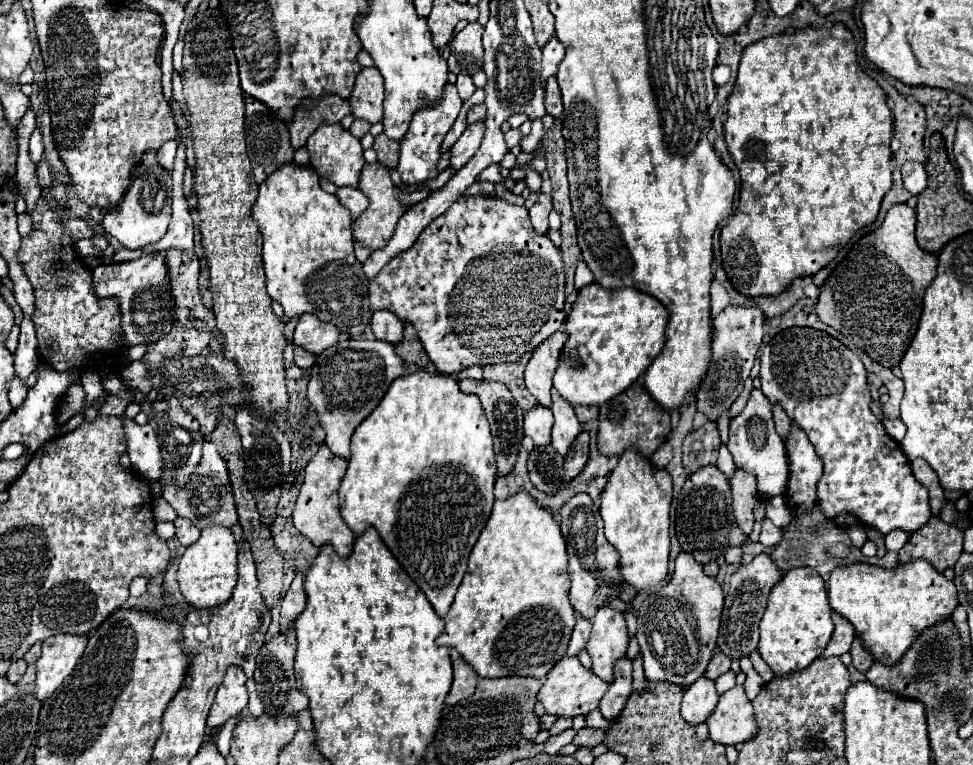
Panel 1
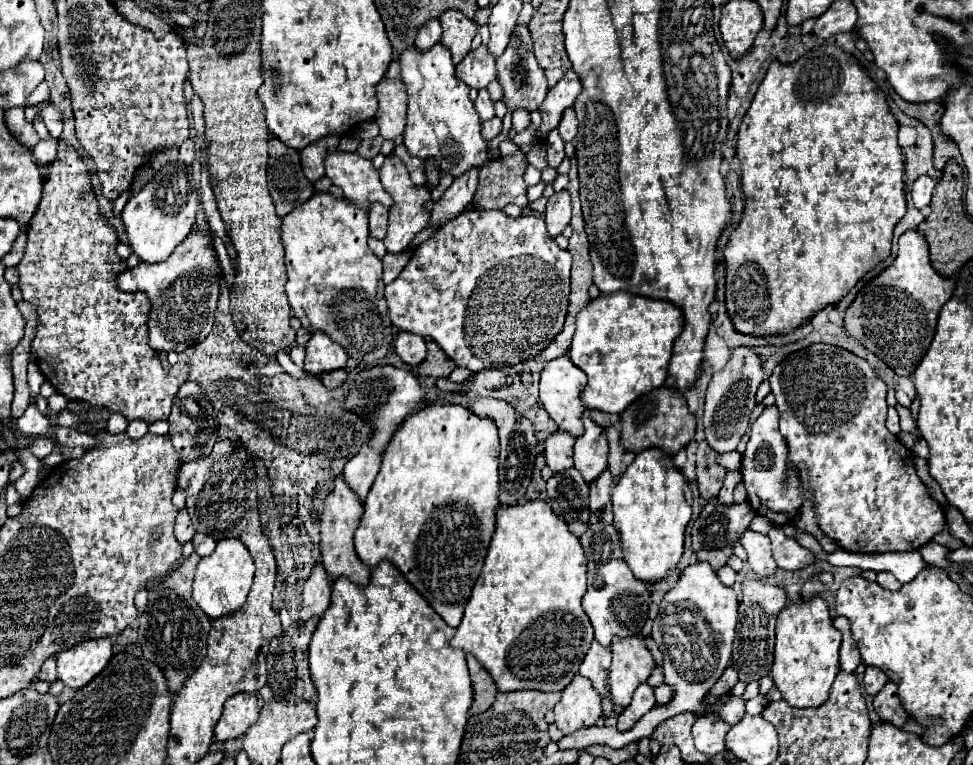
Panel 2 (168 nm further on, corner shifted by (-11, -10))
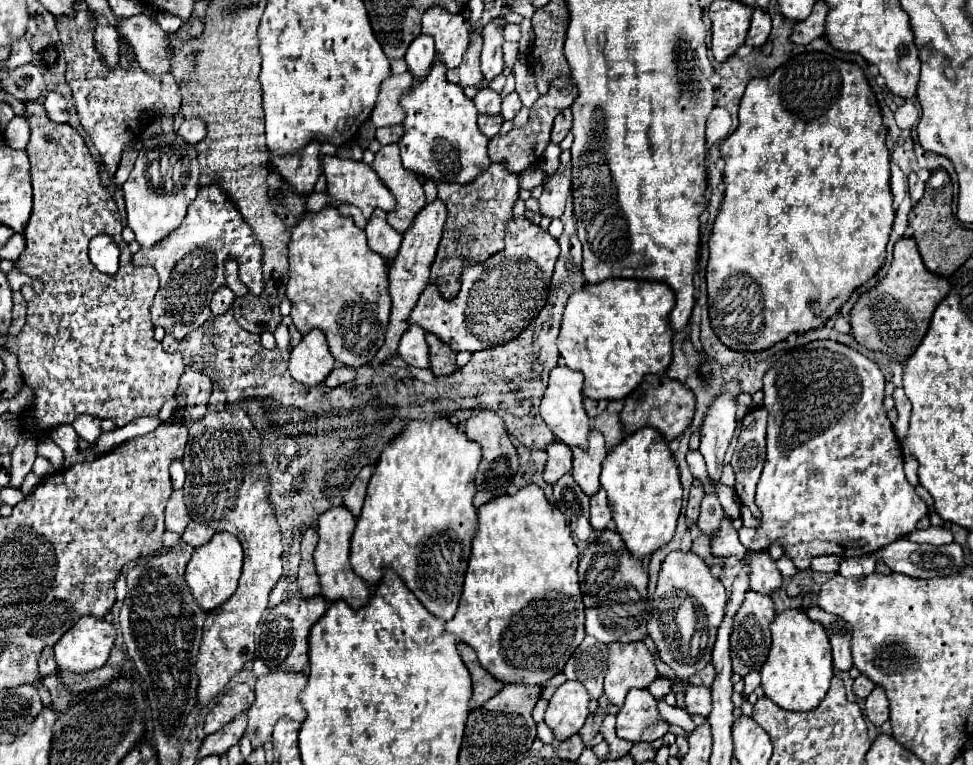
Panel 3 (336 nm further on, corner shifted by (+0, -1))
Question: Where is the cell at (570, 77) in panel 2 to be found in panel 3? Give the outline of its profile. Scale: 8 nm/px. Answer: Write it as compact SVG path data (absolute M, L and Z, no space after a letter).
M557 77L551 87L549 87L549 93L547 95L541 95L535 105L531 107L531 115L529 115L529 121L527 125L523 127L513 127L509 133L505 135L495 135L491 141L489 141L489 157L493 163L505 163L509 171L513 173L523 173L527 167L531 165L537 165L539 159L543 157L547 145L549 145L549 135L551 135L551 127L553 127L553 121L557 117L557 113L561 113L561 109L567 109L573 105L573 101L577 99L577 91L575 91L575 83L569 79L569 77Z

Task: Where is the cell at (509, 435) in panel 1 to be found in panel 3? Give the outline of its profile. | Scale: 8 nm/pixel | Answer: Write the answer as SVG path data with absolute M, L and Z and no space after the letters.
M477 411L475 415L471 415L471 419L465 425L465 435L471 441L477 441L481 445L481 451L483 451L483 459L481 459L477 475L475 475L477 491L475 491L475 499L473 499L473 505L481 507L483 503L507 493L507 487L519 469L519 463L517 463L519 457L517 457L517 451L515 451L509 435L505 431L503 419L493 411Z

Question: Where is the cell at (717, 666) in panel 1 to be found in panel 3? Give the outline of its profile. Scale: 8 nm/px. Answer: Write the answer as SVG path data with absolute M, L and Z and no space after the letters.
M705 665L705 669L701 669L701 673L695 673L693 677L687 679L687 683L691 685L705 685L705 687L711 687L711 683L715 681L715 669L713 665Z

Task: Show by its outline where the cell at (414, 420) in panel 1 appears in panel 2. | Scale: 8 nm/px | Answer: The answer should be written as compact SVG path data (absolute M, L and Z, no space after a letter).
M426 402L422 408L414 410L408 418L404 418L404 422L400 422L400 426L396 428L396 432L392 434L388 446L382 452L382 466L380 472L364 500L364 514L360 518L360 526L356 528L354 534L354 544L356 544L356 552L360 556L360 560L374 568L380 560L390 560L404 576L406 580L430 602L430 606L444 618L444 622L452 628L456 628L462 620L464 614L464 606L470 598L470 592L474 588L476 578L480 576L480 570L484 566L484 558L486 558L486 550L490 546L490 540L494 536L494 516L496 510L500 506L498 502L498 492L500 492L500 478L498 478L498 452L500 452L500 444L498 444L498 430L496 424L490 418L480 418L478 414L474 414L470 408L458 406L458 404L432 404Z

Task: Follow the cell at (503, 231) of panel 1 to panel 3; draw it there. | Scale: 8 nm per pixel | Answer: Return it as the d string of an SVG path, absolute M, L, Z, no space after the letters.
M515 217L507 225L505 249L475 267L467 265L461 277L461 291L451 301L445 301L433 285L427 285L409 317L409 323L437 335L455 353L475 353L489 349L491 345L507 343L529 327L535 315L543 309L557 257L559 245L547 231L523 217Z

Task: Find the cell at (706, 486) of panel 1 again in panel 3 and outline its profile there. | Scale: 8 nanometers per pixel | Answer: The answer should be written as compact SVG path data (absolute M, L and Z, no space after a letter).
M691 527L689 533L691 533L691 539L693 539L693 547L691 547L691 551L697 553L697 555L707 563L707 565L715 565L715 563L719 563L719 559L711 555L709 539L707 539L707 537L697 529L697 527Z

